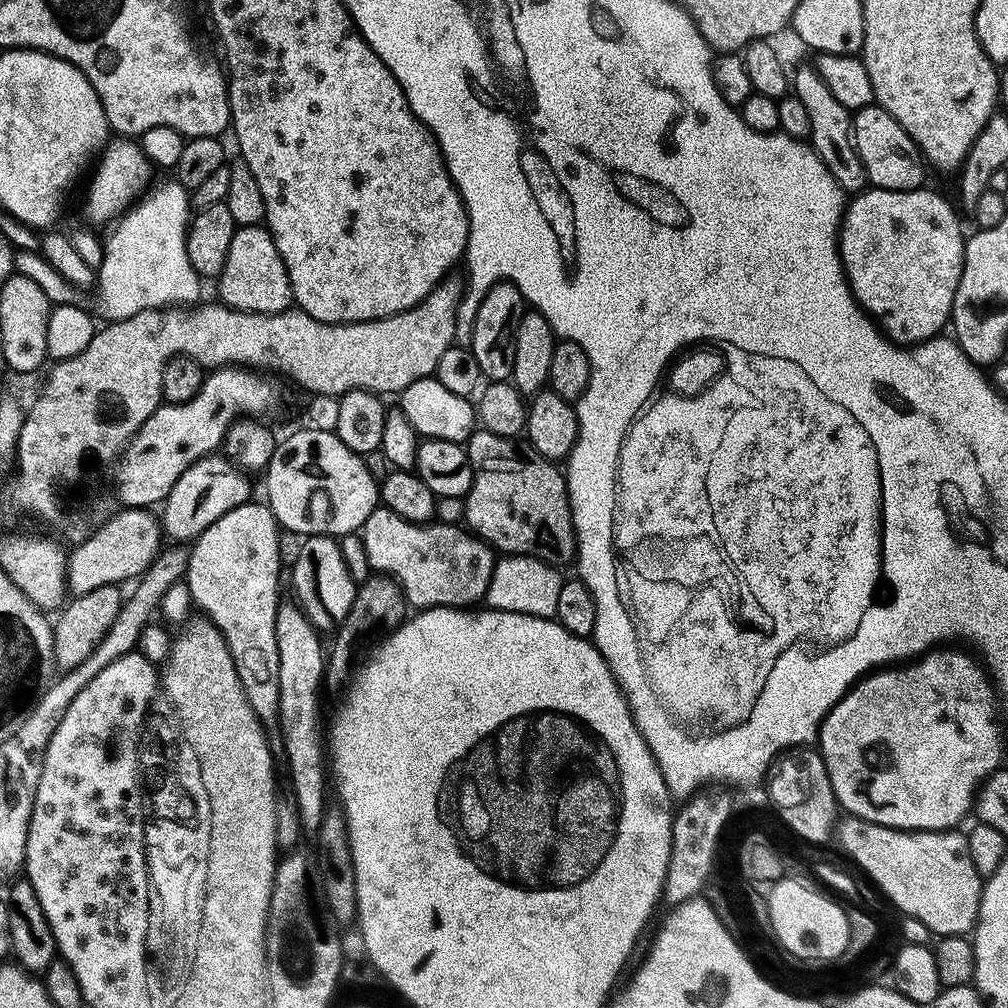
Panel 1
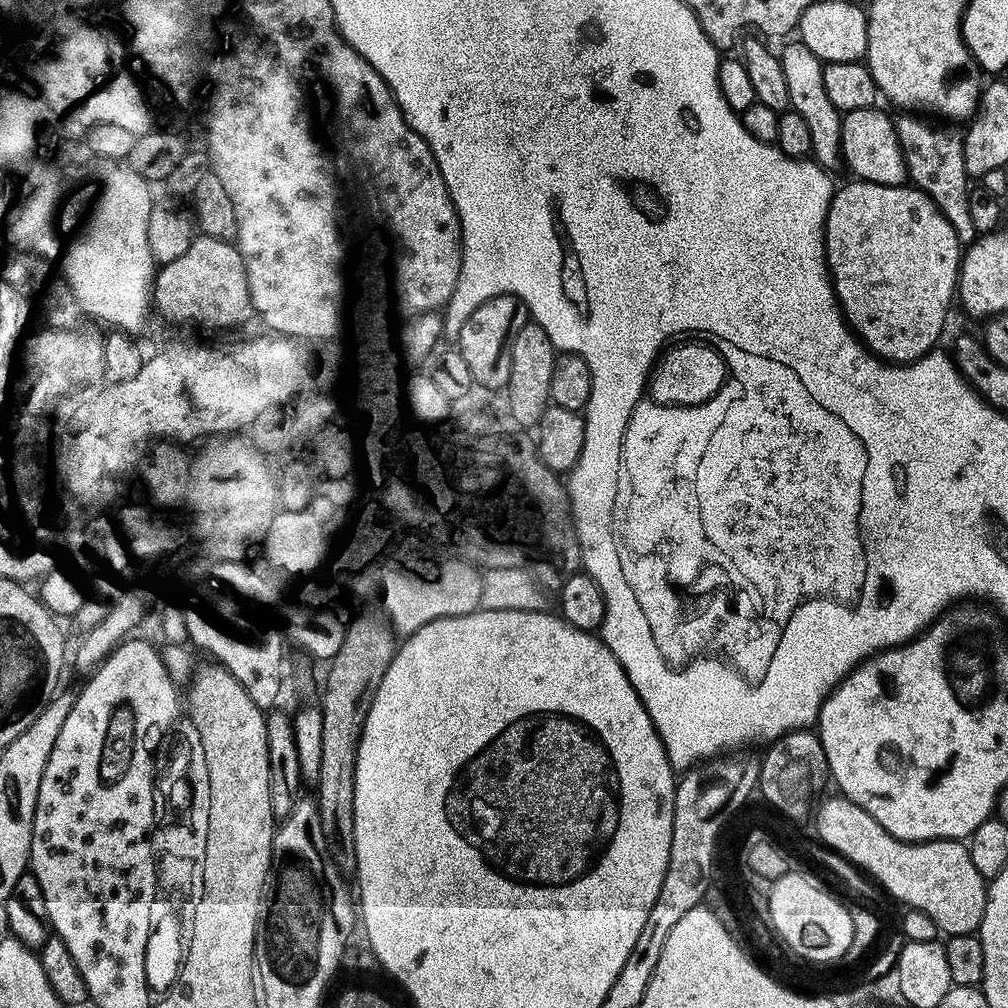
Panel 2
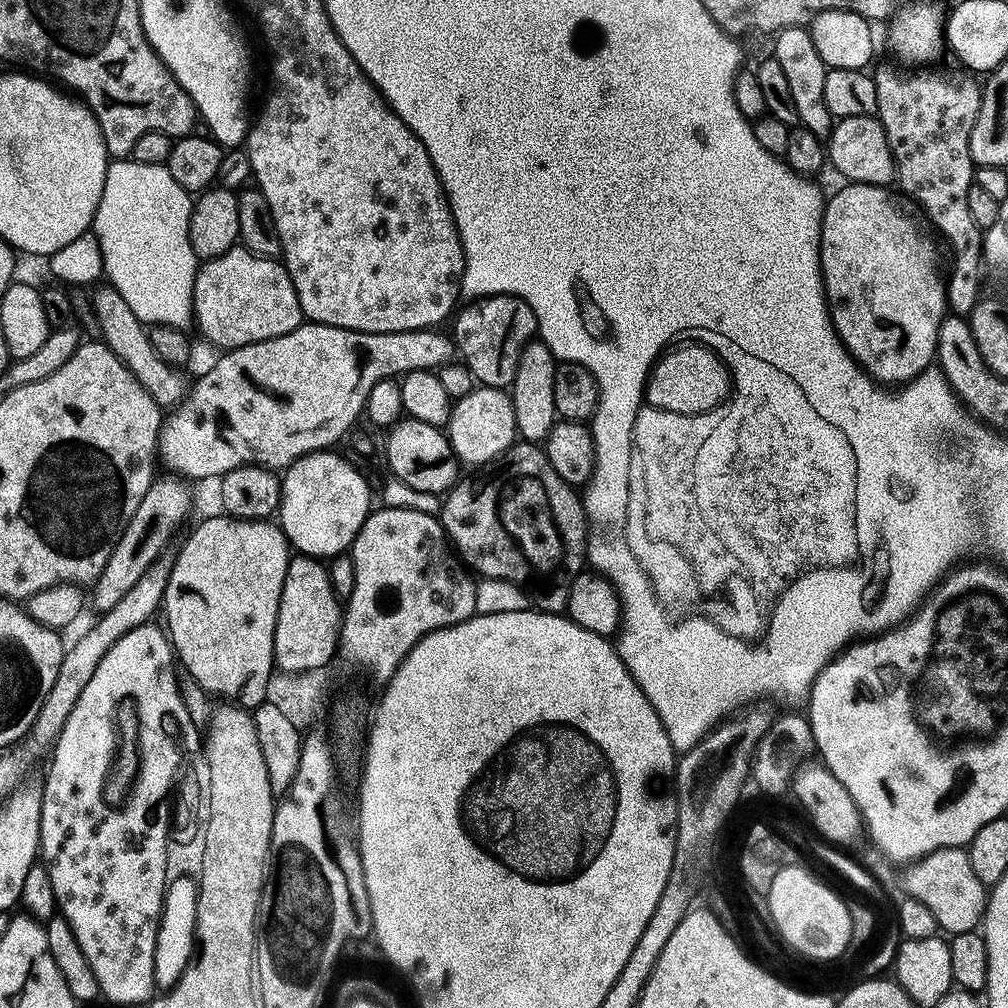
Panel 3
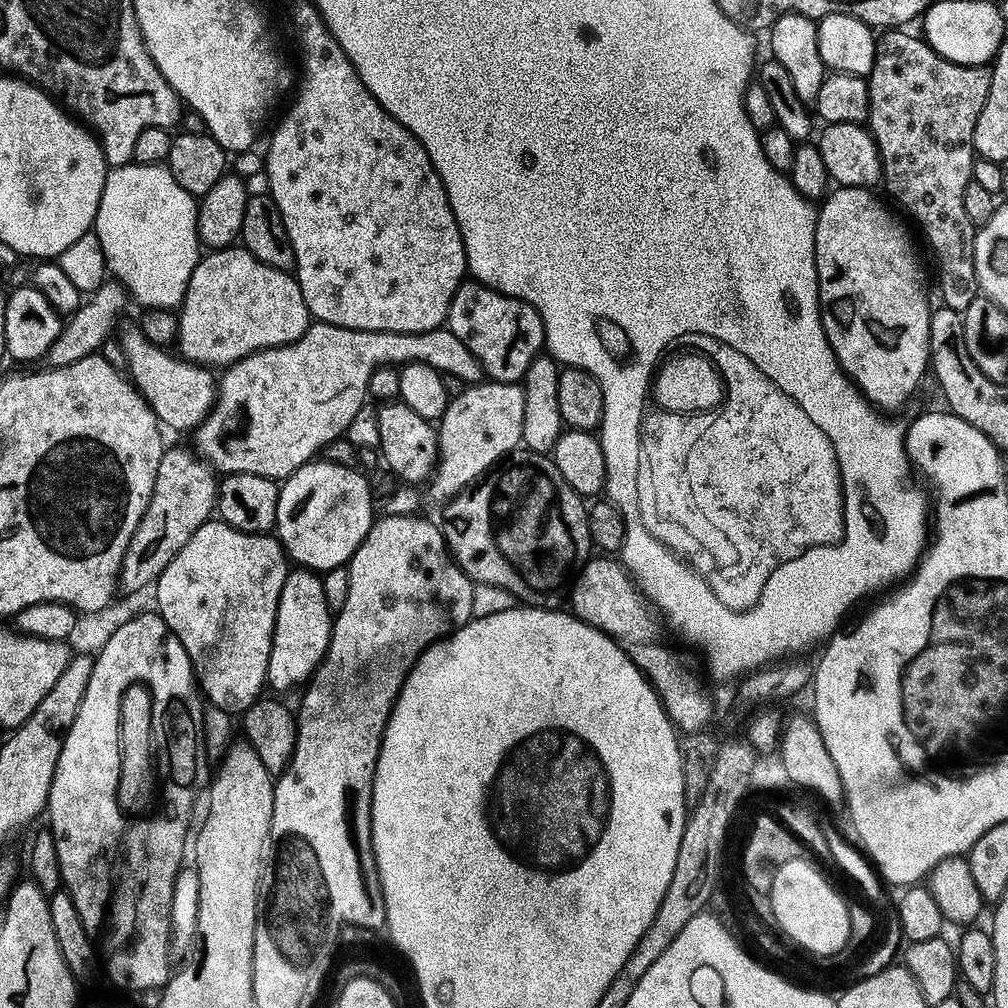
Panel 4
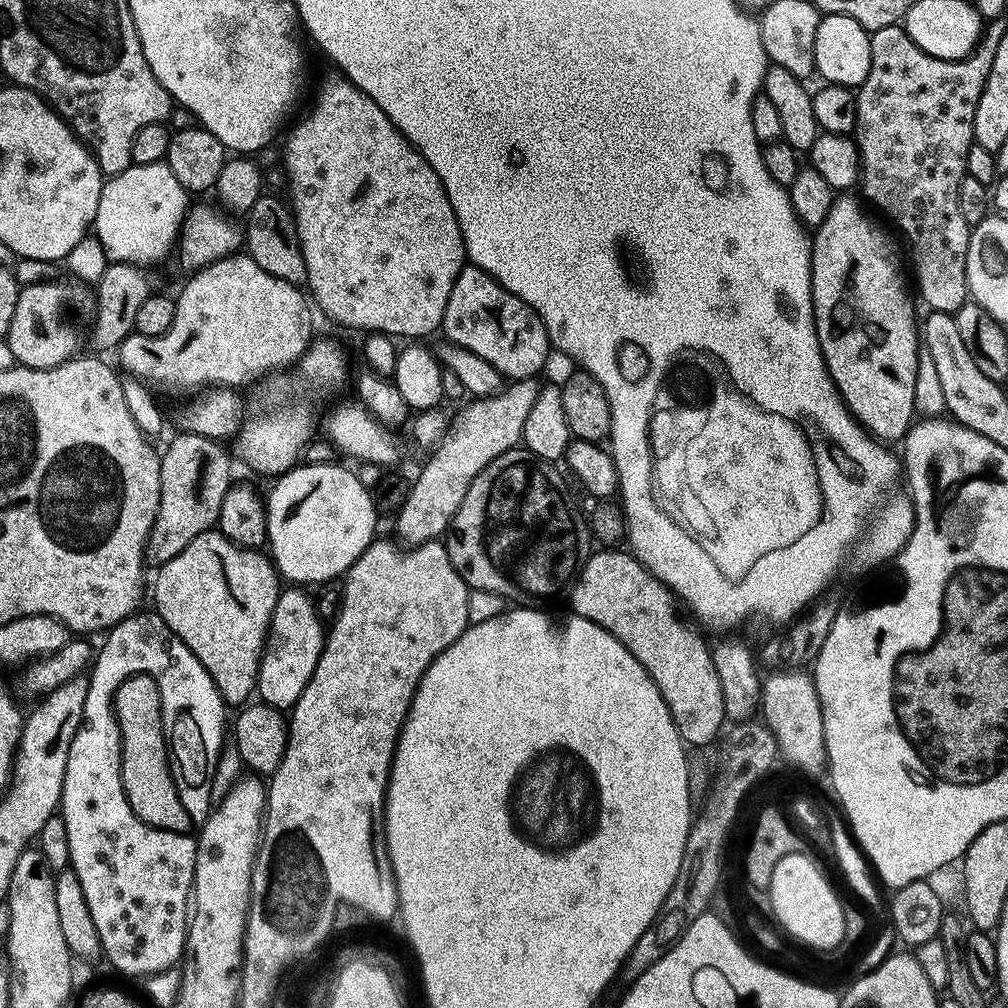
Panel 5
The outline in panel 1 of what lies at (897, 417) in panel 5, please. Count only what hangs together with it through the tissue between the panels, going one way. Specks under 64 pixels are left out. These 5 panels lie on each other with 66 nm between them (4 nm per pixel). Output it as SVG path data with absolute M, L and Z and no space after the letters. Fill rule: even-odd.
M871 186L865 187L864 191L857 192L847 201L844 209L844 219L840 221L840 261L844 264L844 277L852 287L854 298L865 309L869 316L880 326L881 332L901 346L921 344L923 340L930 340L933 336L939 336L949 327L952 319L952 307L954 306L954 294L958 294L958 282L962 278L964 269L964 242L966 231L960 225L960 216L952 209L952 204L944 196L931 192L931 187L925 186L914 190L882 190ZM880 308L897 308L896 316L887 316Z

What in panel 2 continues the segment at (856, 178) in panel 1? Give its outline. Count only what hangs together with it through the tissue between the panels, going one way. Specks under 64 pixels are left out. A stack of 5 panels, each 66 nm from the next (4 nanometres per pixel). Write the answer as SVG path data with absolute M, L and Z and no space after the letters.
M799 42L786 45L784 52L779 53L779 58L782 62L782 72L786 74L786 86L790 89L791 111L802 114L802 118L806 118L806 126L810 126L810 134L814 141L812 151L816 163L825 170L843 169L845 167L842 152L844 117L830 100L830 94L826 92L824 61L816 57L814 50Z

